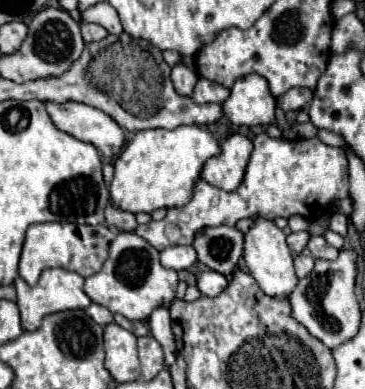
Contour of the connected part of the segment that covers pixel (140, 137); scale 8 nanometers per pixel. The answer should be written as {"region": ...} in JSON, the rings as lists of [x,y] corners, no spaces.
{"region":[[[178,126],[174,130],[154,128],[136,132],[114,162],[110,204],[132,214],[184,206],[192,196],[192,186],[200,178],[204,162],[218,152],[218,142],[200,126]]]}

